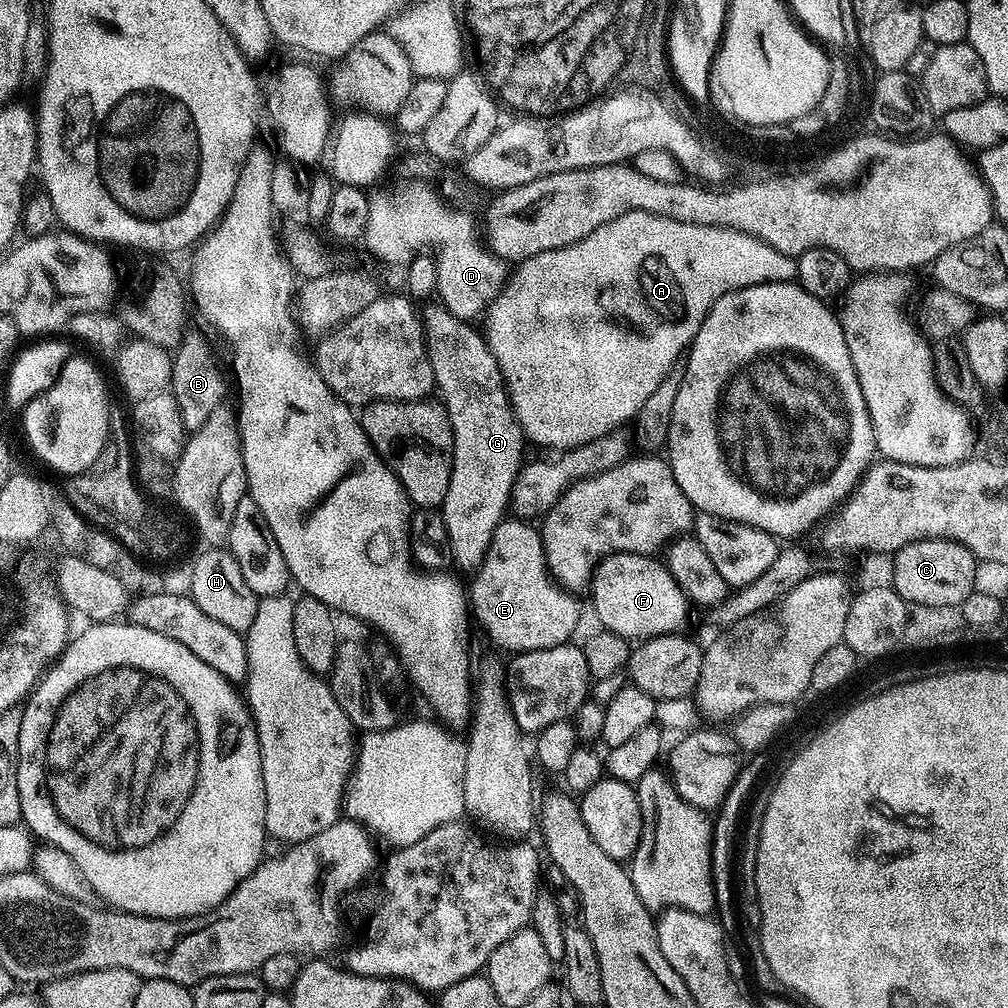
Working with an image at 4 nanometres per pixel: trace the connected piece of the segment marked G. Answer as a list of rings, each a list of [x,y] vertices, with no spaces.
[[[435,303],[421,309],[421,324],[424,327],[424,343],[430,358],[431,372],[434,374],[437,391],[442,394],[440,400],[447,410],[455,440],[455,446],[452,447],[450,486],[440,511],[446,522],[455,565],[475,570],[484,560],[493,532],[505,517],[511,503],[513,483],[524,465],[526,437],[513,414],[504,376],[486,339],[477,329],[475,331],[472,328],[474,326],[469,321],[458,319],[443,303]]]

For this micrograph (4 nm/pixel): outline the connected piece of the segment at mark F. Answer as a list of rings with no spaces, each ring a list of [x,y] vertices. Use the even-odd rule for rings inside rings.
[[[615,552],[612,556],[600,561],[592,573],[590,593],[592,592],[592,608],[600,619],[601,629],[618,634],[629,642],[643,642],[655,636],[670,636],[685,631],[684,623],[688,620],[690,601],[683,590],[676,585],[667,563],[655,555],[643,556],[637,552]]]

